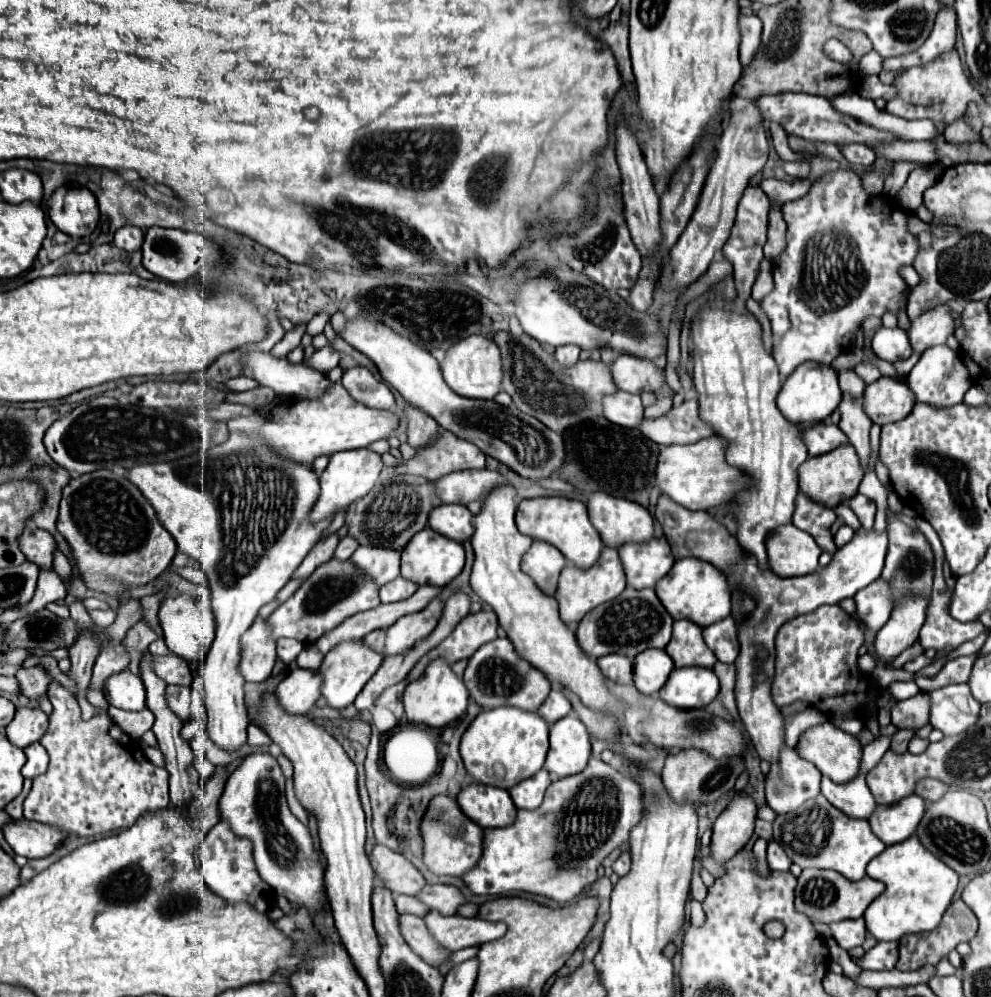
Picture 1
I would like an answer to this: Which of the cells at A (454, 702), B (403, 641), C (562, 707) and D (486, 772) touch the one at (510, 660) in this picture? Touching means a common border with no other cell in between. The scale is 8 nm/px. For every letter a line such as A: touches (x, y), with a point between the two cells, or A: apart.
A: touches (466, 687)
B: apart
C: touches (545, 699)
D: touches (511, 706)

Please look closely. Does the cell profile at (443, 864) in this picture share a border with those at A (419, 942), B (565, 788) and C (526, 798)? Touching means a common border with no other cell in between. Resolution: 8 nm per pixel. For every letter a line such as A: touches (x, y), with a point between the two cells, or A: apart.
A: apart
B: touches (479, 857)
C: apart

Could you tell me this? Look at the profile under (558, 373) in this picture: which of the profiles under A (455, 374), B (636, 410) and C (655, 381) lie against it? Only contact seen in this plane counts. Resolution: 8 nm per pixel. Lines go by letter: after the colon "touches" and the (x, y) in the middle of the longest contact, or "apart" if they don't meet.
A: touches (501, 363)
B: touches (602, 400)
C: touches (612, 378)

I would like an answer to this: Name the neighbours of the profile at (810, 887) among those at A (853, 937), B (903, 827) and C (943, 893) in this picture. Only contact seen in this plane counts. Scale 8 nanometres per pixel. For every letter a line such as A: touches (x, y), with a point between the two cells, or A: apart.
A: touches (845, 919)
B: apart
C: touches (877, 895)

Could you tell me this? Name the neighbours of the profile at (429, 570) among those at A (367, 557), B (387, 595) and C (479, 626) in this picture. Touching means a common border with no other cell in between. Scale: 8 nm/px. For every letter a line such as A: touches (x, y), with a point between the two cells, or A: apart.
A: touches (400, 563)
B: touches (409, 580)
C: apart

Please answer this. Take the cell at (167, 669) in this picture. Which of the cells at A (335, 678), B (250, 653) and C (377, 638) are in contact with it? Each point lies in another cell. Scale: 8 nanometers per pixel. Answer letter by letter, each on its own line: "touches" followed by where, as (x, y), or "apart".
A: apart
B: apart
C: apart

